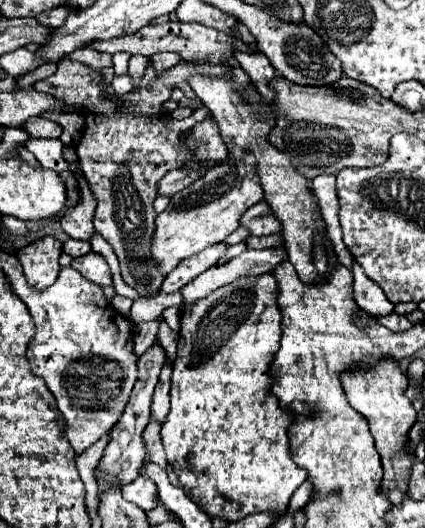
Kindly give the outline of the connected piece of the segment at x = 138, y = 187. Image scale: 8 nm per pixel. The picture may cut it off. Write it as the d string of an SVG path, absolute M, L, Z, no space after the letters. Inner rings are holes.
M61 59L57 73L43 81L37 81L33 87L65 101L75 111L81 111L85 115L85 129L83 139L77 147L77 155L83 175L97 201L93 217L95 231L105 237L105 241L119 257L125 283L135 287L141 297L145 297L145 293L157 295L163 277L153 267L153 263L149 263L149 251L157 217L153 201L157 197L159 179L189 159L223 161L229 153L219 135L219 127L211 117L195 125L185 145L179 143L179 133L167 129L167 113L161 113L161 103L169 99L171 89L155 81L155 77L143 77L137 91L121 97L117 97L113 91L109 91L107 97L101 97L99 83L99 71L93 71L83 63L71 59ZM191 151L195 151L195 157Z

